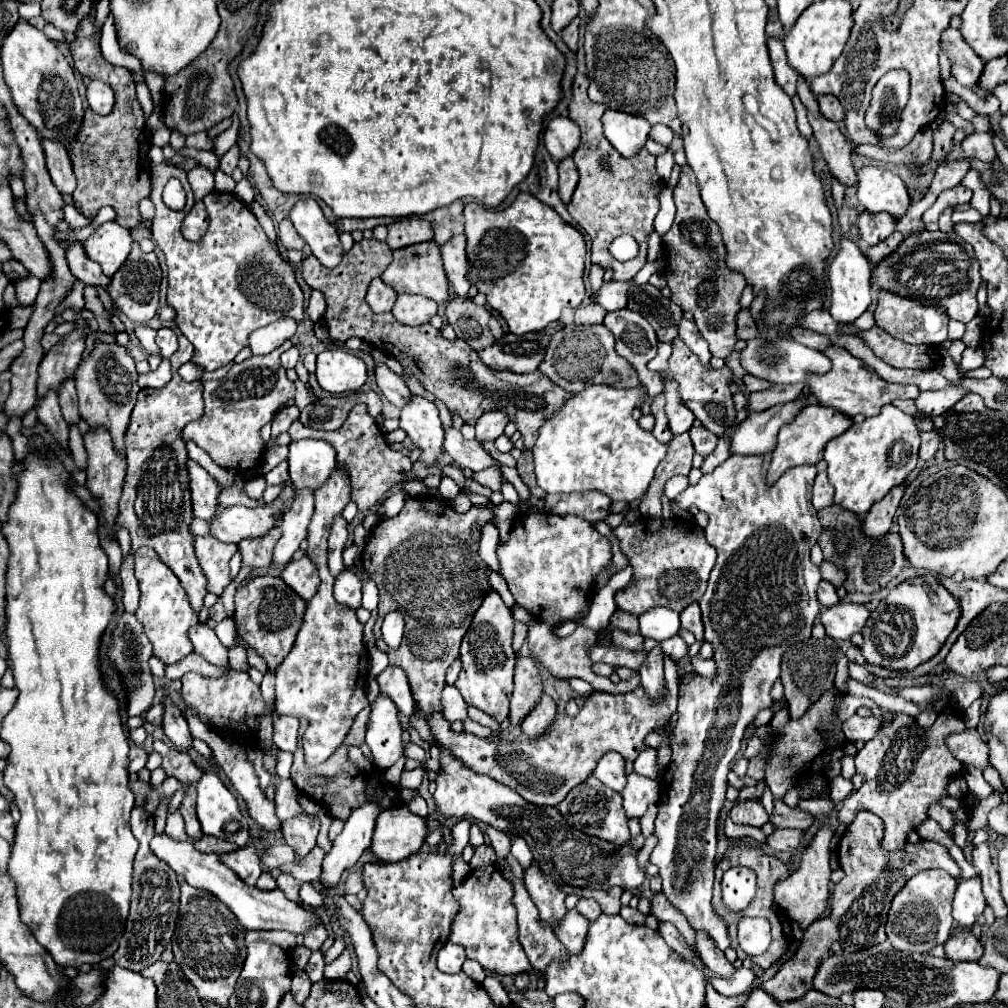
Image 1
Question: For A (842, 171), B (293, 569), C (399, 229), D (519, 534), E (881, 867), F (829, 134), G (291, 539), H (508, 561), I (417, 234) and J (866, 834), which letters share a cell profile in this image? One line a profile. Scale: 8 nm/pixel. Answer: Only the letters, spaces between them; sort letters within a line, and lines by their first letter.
A F
B
C I
D H
E J
G

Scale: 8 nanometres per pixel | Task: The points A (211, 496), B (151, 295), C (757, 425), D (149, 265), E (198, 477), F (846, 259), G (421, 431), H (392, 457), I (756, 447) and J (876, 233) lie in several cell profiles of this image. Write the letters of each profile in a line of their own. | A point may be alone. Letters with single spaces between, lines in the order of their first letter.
A E
B D
C I
F
G
H
J

